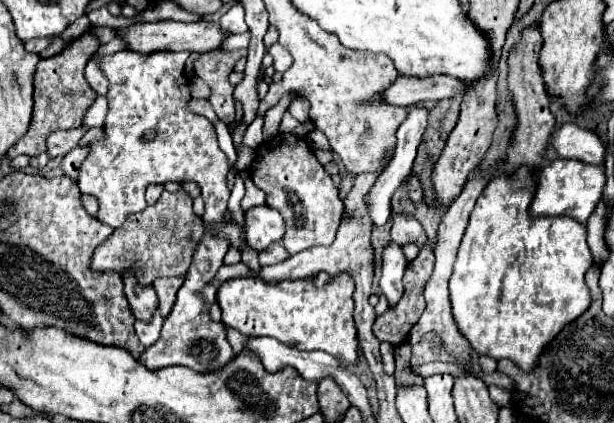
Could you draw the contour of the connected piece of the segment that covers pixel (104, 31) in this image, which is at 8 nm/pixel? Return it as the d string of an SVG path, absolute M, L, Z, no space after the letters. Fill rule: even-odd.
M92 25L88 29L94 35L97 35L99 42L101 44L108 43L112 39L114 39L117 35L117 29L112 29L110 27L93 27Z

